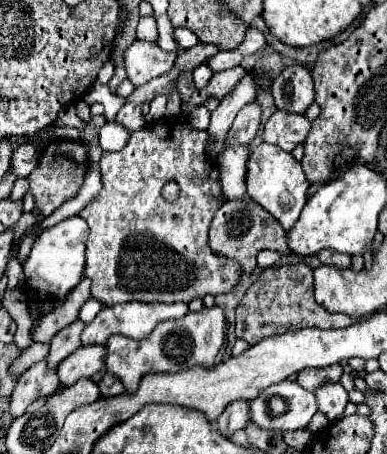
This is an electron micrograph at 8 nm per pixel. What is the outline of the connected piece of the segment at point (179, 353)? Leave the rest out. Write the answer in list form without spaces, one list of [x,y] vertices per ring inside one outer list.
[[[215,305],[211,309],[203,307],[197,313],[187,313],[181,319],[167,319],[151,331],[147,339],[131,339],[125,335],[111,335],[107,341],[107,361],[109,373],[117,375],[125,383],[125,391],[135,391],[141,377],[147,373],[175,373],[185,371],[195,365],[211,367],[215,363],[217,351],[225,339],[225,315]]]

